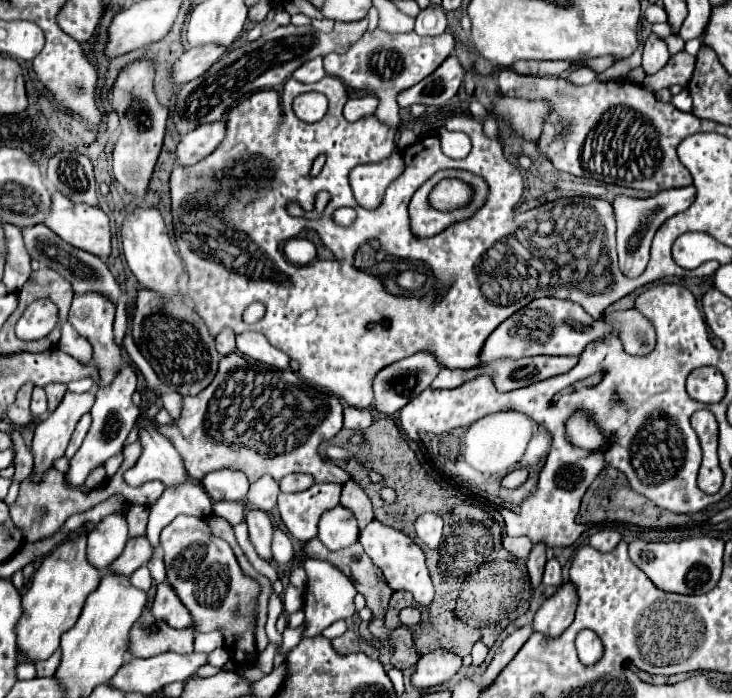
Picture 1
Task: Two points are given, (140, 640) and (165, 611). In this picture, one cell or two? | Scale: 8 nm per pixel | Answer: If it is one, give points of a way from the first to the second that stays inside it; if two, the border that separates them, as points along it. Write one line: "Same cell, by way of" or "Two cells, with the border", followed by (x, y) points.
Two cells, with the border (150, 608), (150, 612), (151, 615), (154, 617), (154, 620), (164, 621), (167, 625), (170, 625), (175, 629), (184, 629), (194, 624)

